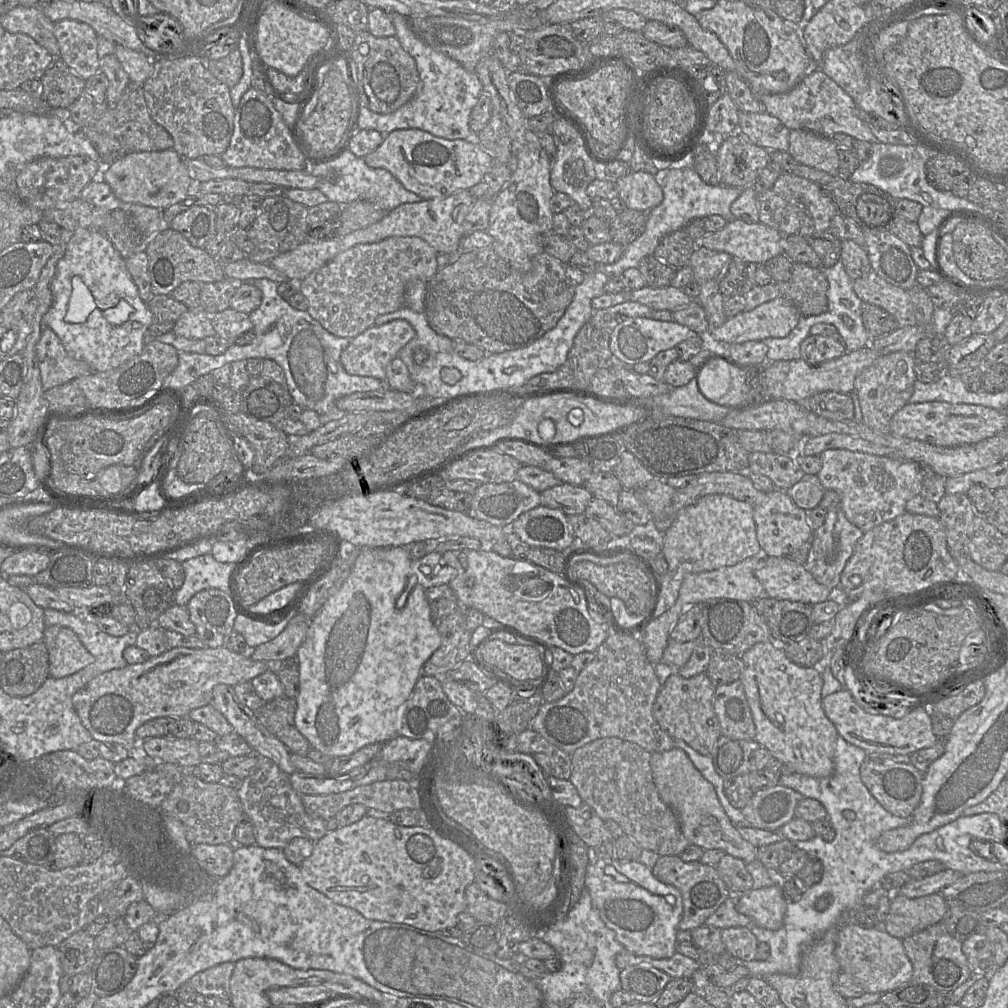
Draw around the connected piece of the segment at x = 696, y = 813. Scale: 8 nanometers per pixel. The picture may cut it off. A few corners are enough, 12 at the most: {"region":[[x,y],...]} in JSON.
{"region":[[682,749],[652,753],[661,800],[690,844],[746,864],[714,786]]}

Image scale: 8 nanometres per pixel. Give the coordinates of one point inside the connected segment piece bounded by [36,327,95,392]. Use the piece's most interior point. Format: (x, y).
(57, 367)

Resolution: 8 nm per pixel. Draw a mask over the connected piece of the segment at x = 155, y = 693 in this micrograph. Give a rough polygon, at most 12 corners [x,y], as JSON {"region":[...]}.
{"region":[[175,647],[94,677],[72,703],[94,740],[211,703],[272,667]]}

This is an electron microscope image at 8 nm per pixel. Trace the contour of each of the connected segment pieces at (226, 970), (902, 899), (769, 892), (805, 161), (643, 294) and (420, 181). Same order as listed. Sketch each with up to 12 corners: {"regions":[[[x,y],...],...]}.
{"regions":[[[234,964],[195,974],[190,985],[201,997],[230,1001]],[[896,892],[882,928],[903,940],[940,923],[941,893]],[[781,884],[737,896],[736,909],[752,925],[783,926],[787,902]],[[791,130],[799,164],[838,174],[838,147],[809,130]],[[673,286],[632,290],[630,300],[670,312],[697,299]],[[399,129],[364,158],[423,199],[469,190],[479,142]]]}

